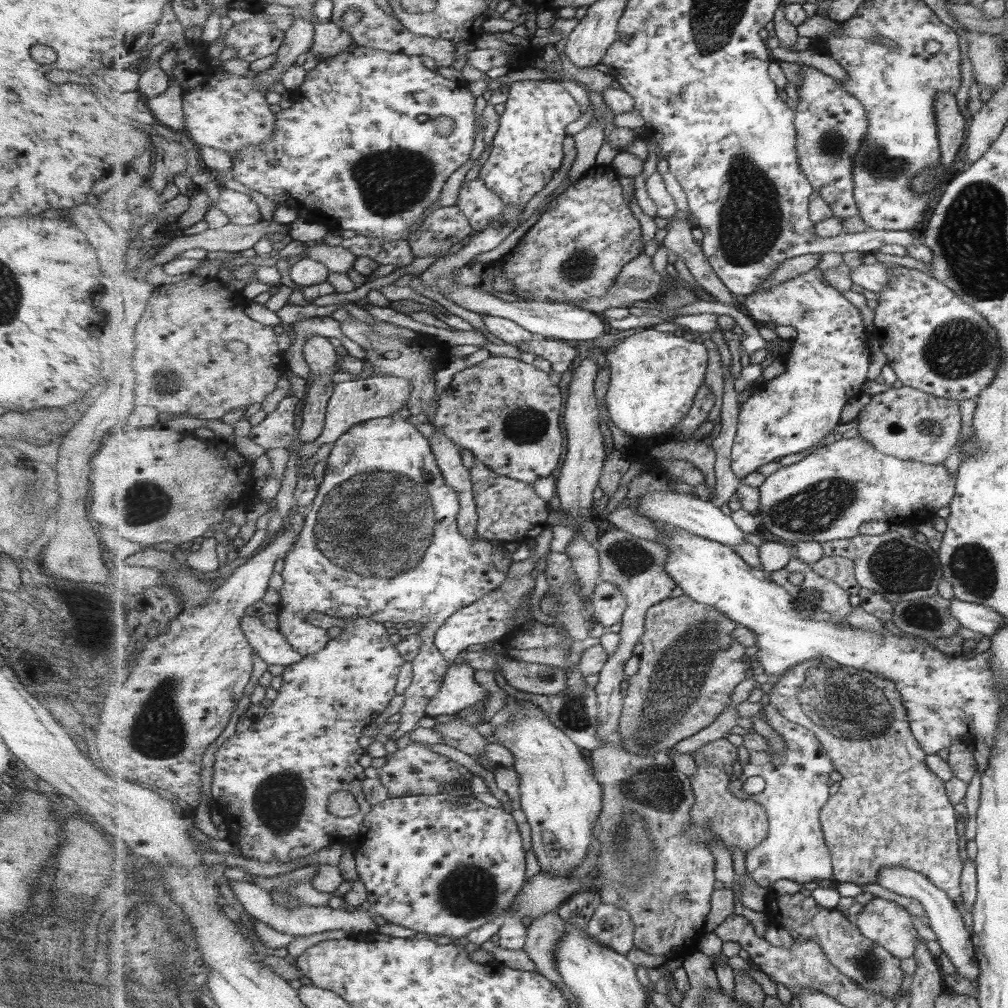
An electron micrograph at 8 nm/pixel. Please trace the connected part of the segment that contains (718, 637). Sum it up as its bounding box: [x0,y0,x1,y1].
[619,594,754,755]

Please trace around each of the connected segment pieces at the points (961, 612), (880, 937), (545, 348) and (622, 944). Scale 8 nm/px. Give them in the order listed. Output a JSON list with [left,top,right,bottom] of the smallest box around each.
[[950,596,1006,637],[854,897,921,959],[520,337,579,376],[585,900,636,954]]

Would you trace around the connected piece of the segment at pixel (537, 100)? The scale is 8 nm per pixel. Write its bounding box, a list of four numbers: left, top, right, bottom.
[479,80,583,206]

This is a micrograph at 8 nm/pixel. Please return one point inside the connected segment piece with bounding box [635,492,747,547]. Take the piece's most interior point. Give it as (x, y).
(690, 513)

